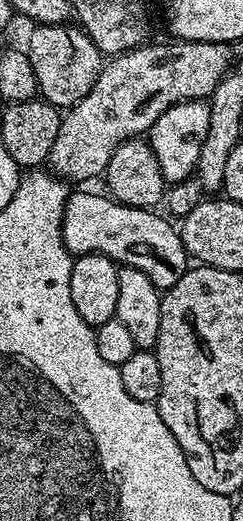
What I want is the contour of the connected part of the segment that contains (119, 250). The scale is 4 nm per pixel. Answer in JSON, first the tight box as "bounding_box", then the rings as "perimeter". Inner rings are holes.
{"bounding_box":[62,192,188,291],"perimeter":[[[71,192],[62,216],[62,238],[66,249],[72,255],[102,253],[119,266],[144,271],[159,291],[170,289],[188,268],[188,254],[181,232],[175,226],[173,229],[154,209],[122,205],[102,193]]]}

